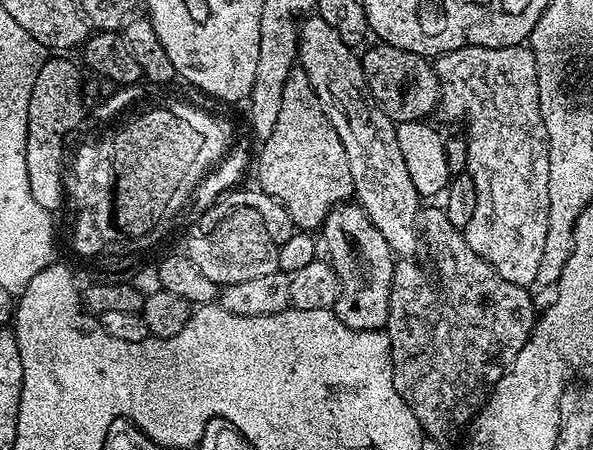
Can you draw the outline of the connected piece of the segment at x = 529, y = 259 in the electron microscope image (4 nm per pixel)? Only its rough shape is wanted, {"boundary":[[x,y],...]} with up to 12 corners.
{"boundary":[[536,56],[435,57],[468,123],[470,250],[528,288],[548,248]]}

